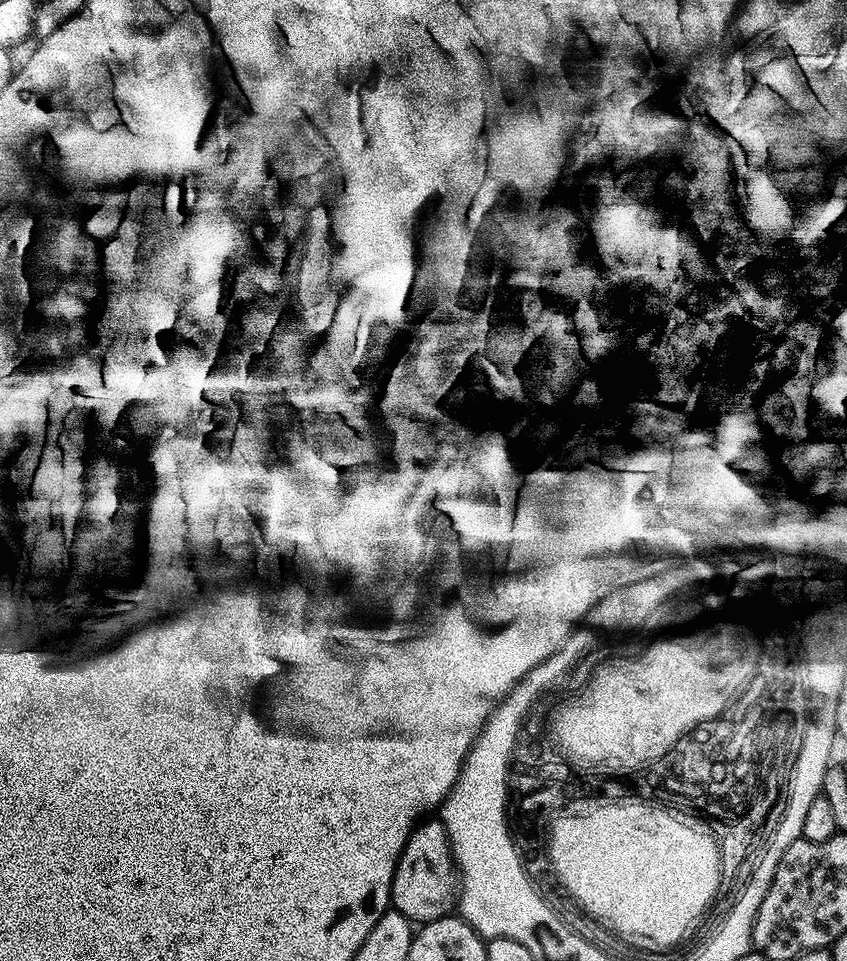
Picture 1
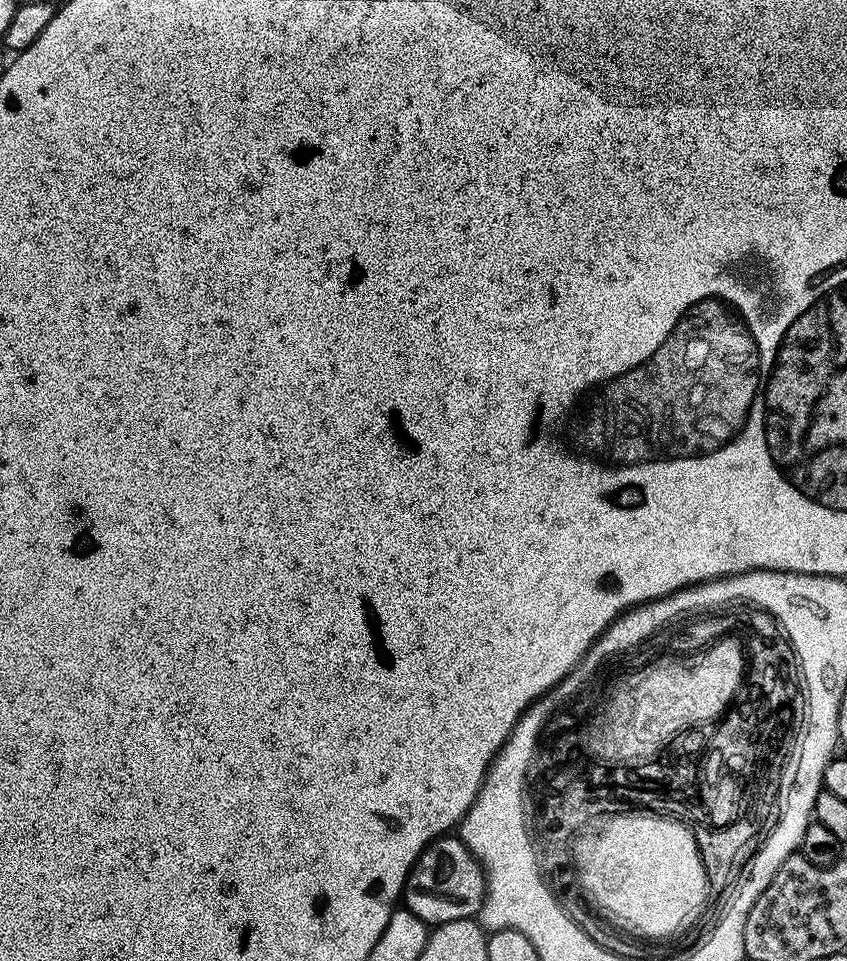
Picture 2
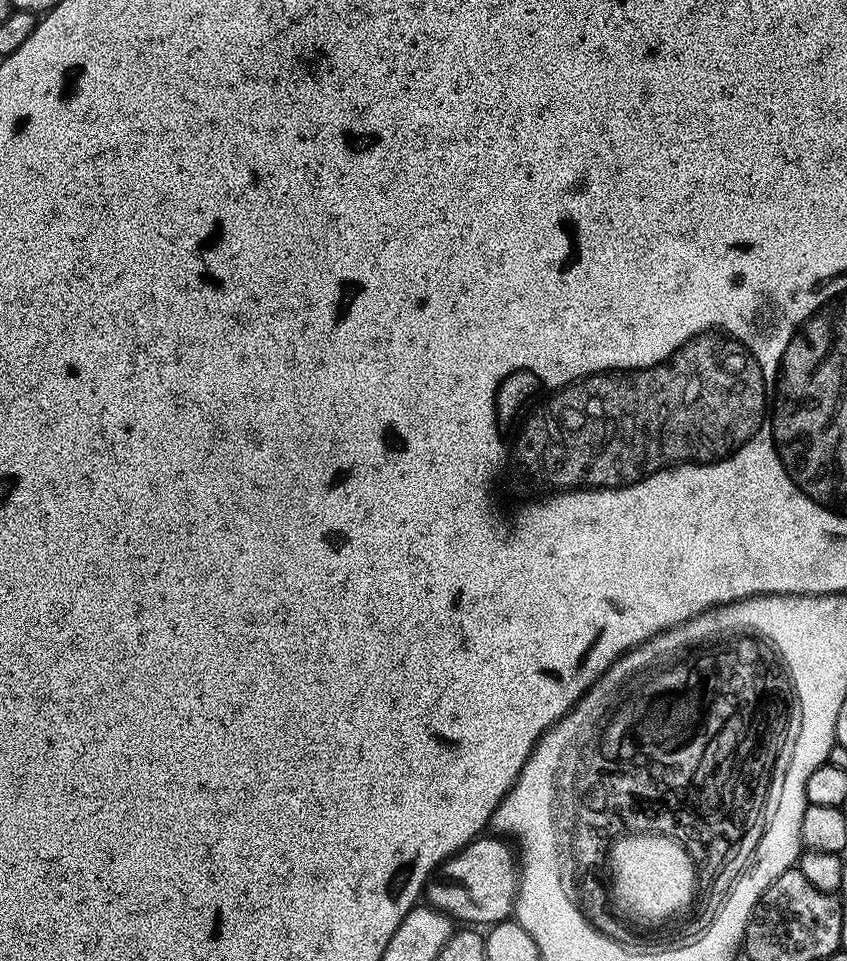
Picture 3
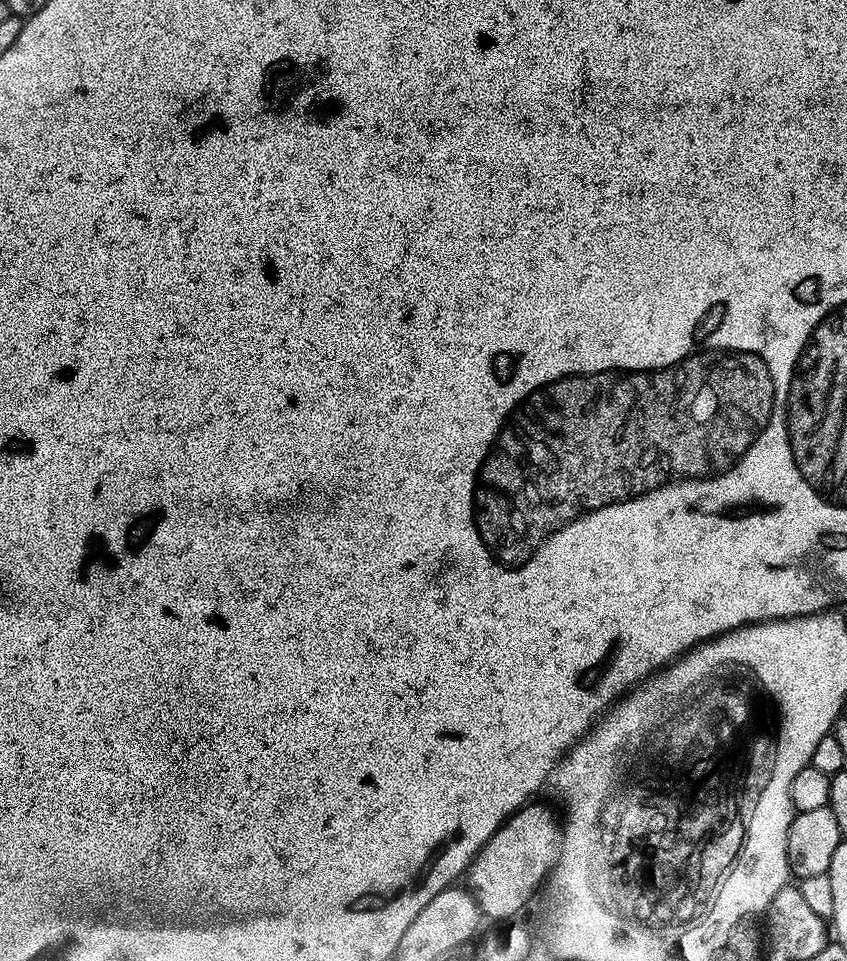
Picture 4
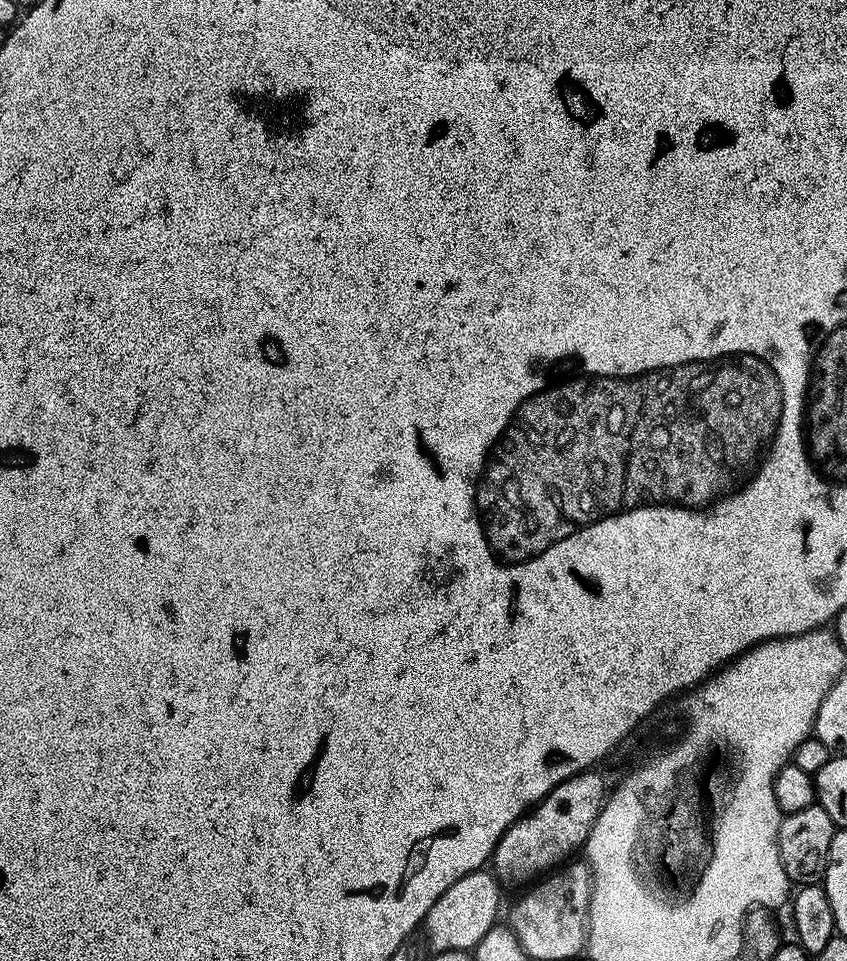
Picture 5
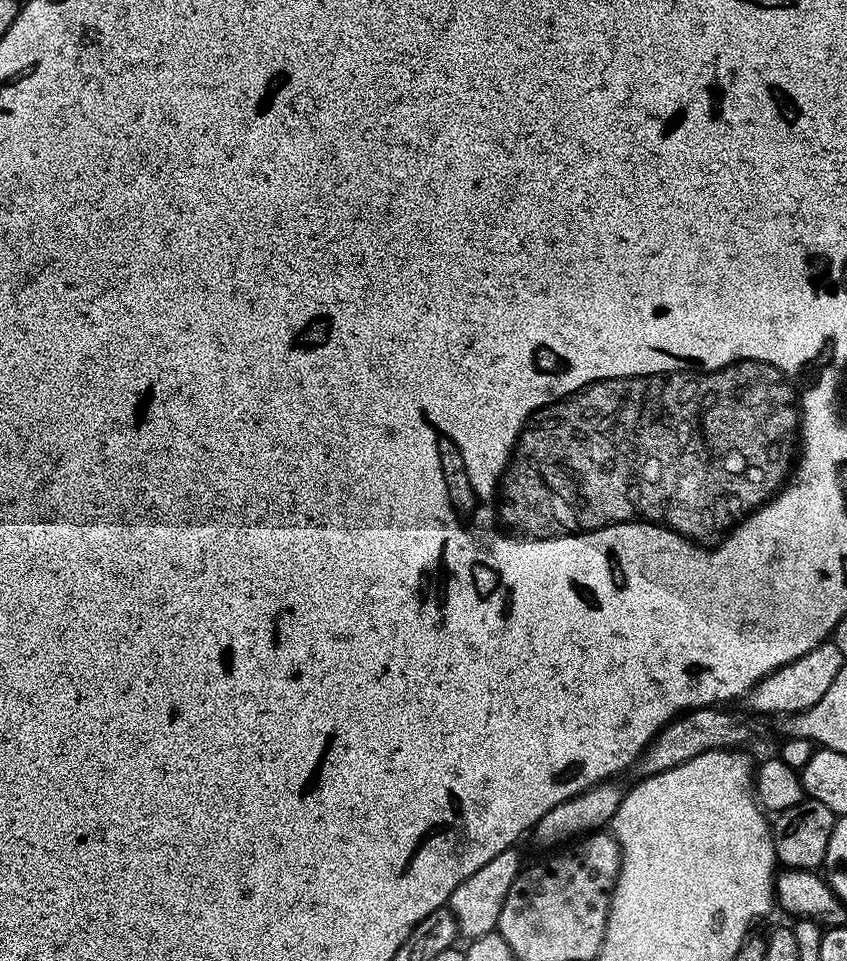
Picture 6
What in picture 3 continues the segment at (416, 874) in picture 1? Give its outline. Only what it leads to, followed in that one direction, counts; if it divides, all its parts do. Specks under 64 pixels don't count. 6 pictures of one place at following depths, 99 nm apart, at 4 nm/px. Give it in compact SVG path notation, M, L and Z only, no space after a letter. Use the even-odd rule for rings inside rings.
M488 835L477 836L461 852L444 861L426 885L426 900L431 907L452 917L453 921L465 920L468 926L499 924L513 915L516 903L517 853L507 839Z

